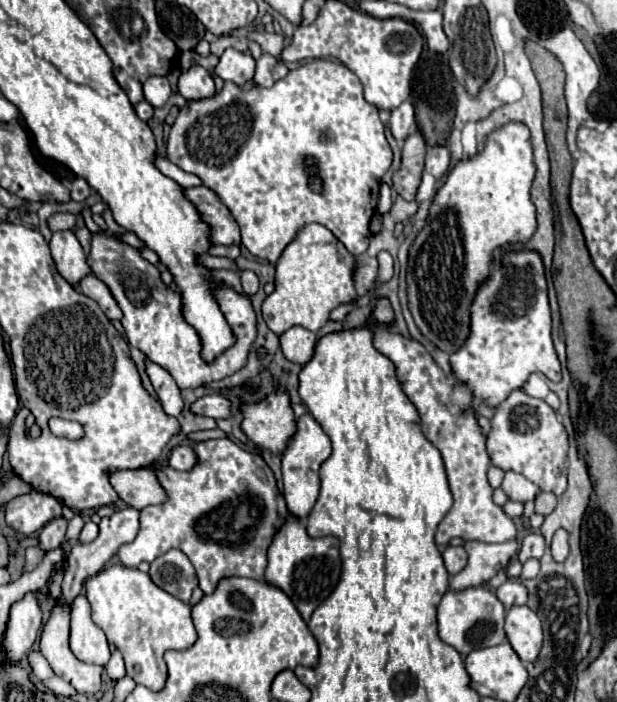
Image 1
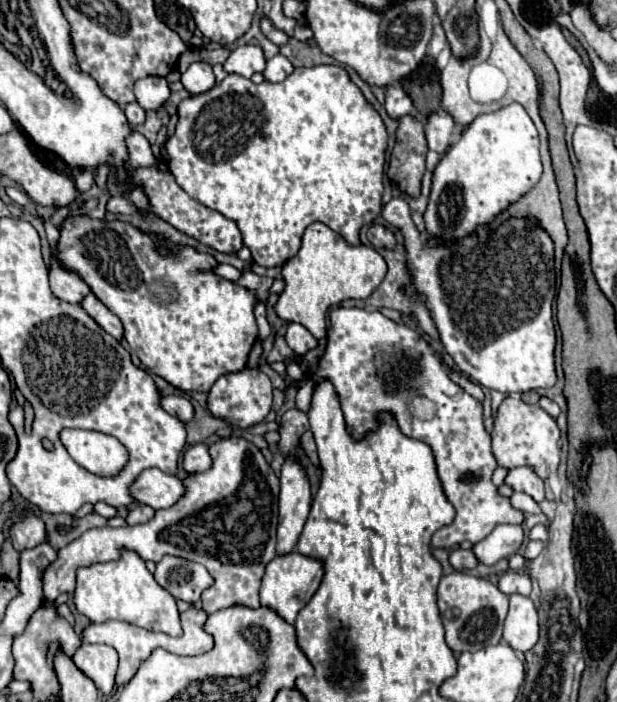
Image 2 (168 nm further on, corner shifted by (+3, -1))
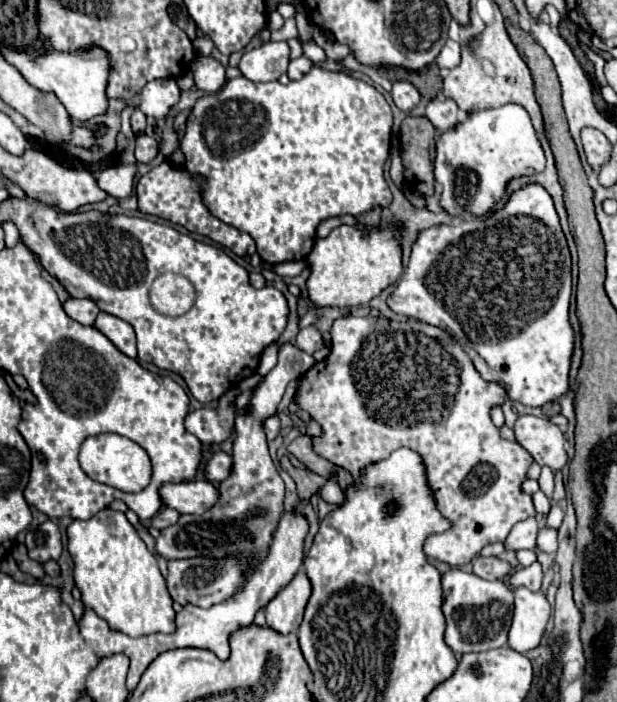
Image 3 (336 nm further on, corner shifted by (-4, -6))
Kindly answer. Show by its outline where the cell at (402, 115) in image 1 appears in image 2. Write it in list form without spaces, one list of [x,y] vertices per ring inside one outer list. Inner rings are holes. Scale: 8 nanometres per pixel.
[[[389,85],[385,89],[385,109],[393,119],[401,119],[413,111],[411,97],[401,89],[401,85]]]

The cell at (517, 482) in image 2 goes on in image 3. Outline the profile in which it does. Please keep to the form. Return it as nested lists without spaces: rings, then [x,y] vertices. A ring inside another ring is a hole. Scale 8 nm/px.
[[[542,468],[542,474],[538,478],[538,484],[540,484],[540,490],[552,498],[552,492],[554,492],[554,474],[550,468]]]

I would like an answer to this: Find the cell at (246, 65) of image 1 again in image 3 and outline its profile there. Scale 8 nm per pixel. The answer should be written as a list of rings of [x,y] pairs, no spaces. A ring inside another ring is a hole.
[[[266,42],[244,52],[238,68],[252,82],[278,80],[288,68],[290,48],[286,42]]]

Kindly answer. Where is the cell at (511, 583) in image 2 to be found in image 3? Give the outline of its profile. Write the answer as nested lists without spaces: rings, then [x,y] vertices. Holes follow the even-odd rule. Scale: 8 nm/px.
[[[534,562],[534,564],[528,566],[528,568],[516,570],[516,572],[510,576],[510,584],[512,584],[514,588],[524,586],[524,588],[528,588],[528,590],[532,590],[532,592],[540,592],[540,586],[542,586],[542,568],[540,568],[540,564]]]

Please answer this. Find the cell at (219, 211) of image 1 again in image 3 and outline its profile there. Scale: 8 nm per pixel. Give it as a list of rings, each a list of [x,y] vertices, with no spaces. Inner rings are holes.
[[[162,162],[160,166],[152,168],[148,174],[144,174],[136,184],[136,198],[138,198],[138,210],[144,214],[152,214],[164,220],[170,220],[172,224],[180,224],[190,232],[198,232],[202,236],[208,236],[210,240],[230,248],[236,256],[252,256],[254,254],[254,240],[250,234],[224,224],[216,216],[208,212],[208,208],[202,204],[200,194],[196,190],[196,184],[192,182],[190,174],[184,168],[178,168],[170,162]]]

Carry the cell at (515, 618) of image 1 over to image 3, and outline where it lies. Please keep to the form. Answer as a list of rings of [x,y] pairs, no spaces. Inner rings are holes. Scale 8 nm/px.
[[[516,588],[514,596],[516,596],[516,604],[508,634],[508,646],[520,654],[526,654],[528,650],[540,646],[552,608],[542,592]]]

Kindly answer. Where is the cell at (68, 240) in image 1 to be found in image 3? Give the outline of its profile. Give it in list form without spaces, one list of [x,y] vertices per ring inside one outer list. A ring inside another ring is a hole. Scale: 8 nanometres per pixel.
[[[68,298],[64,302],[64,310],[70,318],[74,318],[76,322],[80,324],[94,324],[94,318],[96,314],[100,312],[96,302],[94,300],[88,300],[88,298]]]

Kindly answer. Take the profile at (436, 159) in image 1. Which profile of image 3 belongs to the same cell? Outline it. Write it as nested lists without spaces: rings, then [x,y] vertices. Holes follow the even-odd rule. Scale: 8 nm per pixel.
[[[436,96],[432,102],[426,104],[426,118],[434,124],[438,132],[448,132],[458,126],[456,112],[458,112],[456,102],[444,96]]]

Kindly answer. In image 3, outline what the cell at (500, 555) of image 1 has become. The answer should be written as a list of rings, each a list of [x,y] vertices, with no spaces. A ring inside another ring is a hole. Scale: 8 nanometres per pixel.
[[[528,518],[520,524],[516,524],[510,534],[504,540],[504,548],[518,552],[518,550],[532,550],[536,544],[536,534],[538,534],[538,526],[534,518]]]

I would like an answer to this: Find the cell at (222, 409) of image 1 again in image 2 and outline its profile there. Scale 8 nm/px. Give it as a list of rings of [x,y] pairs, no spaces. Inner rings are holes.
[[[245,367],[237,373],[221,375],[221,379],[217,379],[213,389],[209,391],[209,401],[207,401],[209,411],[215,417],[227,421],[231,427],[237,429],[249,429],[261,423],[271,411],[271,403],[273,403],[273,385],[269,377],[263,371],[251,367]]]

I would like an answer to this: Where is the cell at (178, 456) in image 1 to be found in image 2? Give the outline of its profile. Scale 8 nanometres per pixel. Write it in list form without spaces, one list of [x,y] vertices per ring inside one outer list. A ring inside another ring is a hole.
[[[193,445],[183,455],[183,469],[187,473],[203,473],[211,467],[211,455],[207,445]]]

